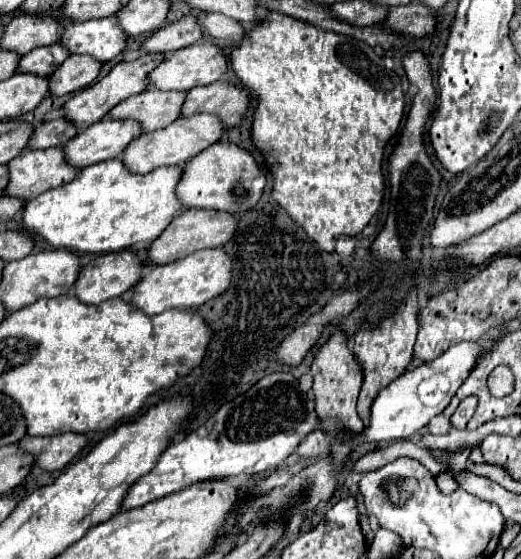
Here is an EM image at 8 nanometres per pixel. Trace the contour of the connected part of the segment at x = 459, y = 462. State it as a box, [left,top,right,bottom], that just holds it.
[433,450,469,472]

